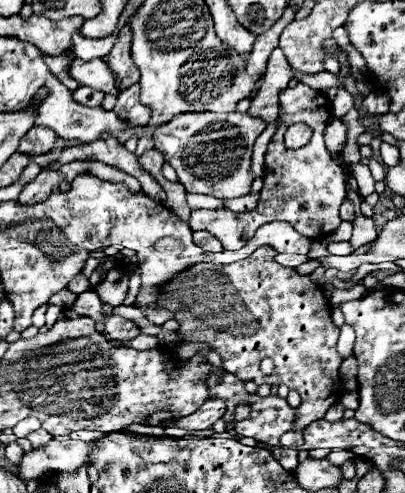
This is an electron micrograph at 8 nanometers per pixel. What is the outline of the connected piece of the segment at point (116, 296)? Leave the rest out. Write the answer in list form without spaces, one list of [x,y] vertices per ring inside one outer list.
[[[112,267],[106,279],[96,287],[96,293],[104,303],[112,307],[120,305],[128,293],[128,271],[124,271],[122,267]]]

